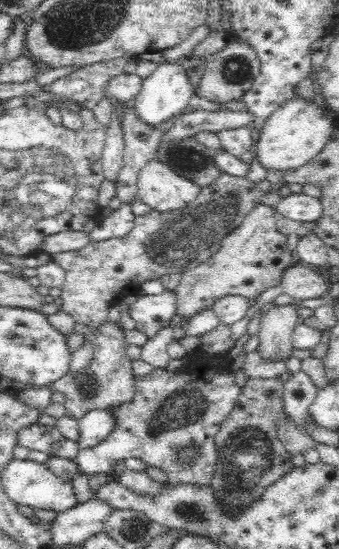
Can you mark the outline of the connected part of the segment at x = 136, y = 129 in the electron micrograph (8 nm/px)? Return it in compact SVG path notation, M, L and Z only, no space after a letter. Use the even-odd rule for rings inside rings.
M109 97L108 100L111 103L111 110L117 115L124 142L122 171L120 171L120 175L118 175L118 179L116 179L115 195L118 196L122 202L127 202L135 199L137 177L140 168L144 167L146 163L156 158L159 154L158 143L162 131L158 129L158 126L152 126L144 122L144 120L138 116L138 112L136 112L136 108L132 102L127 103L112 97Z

